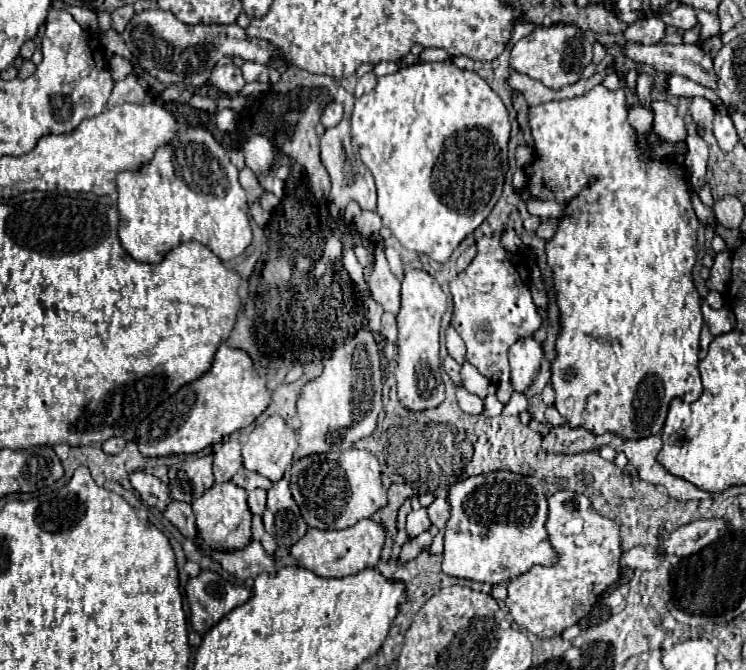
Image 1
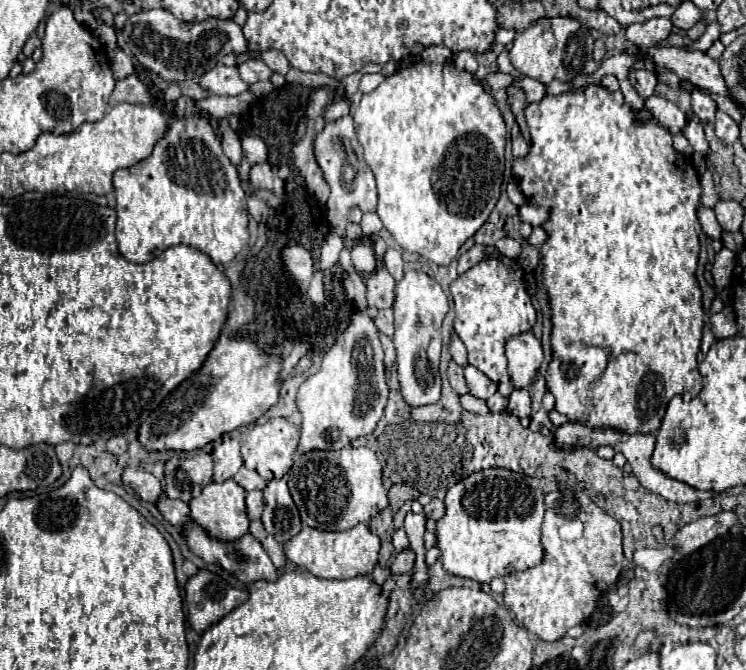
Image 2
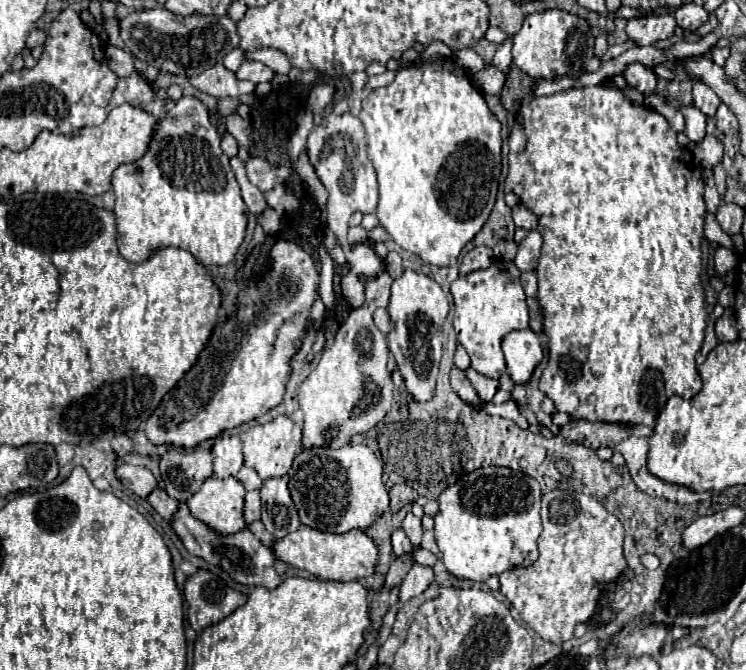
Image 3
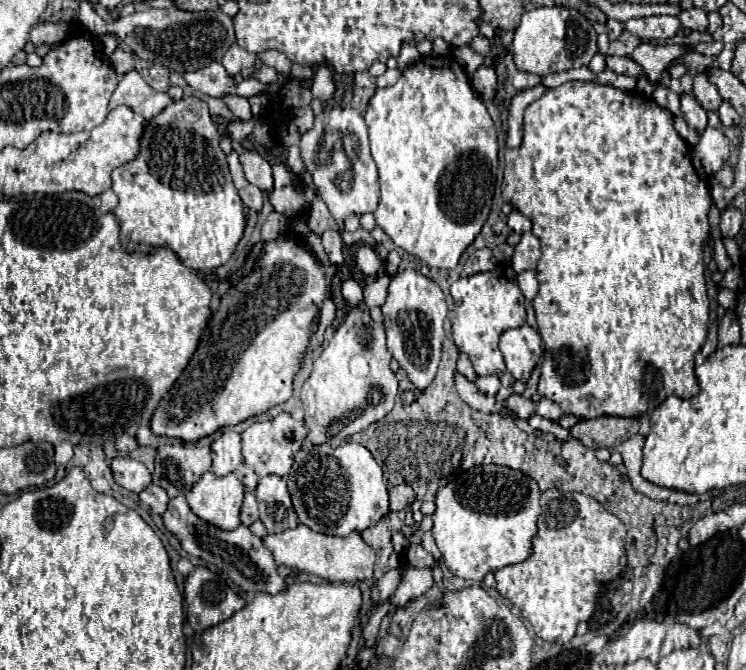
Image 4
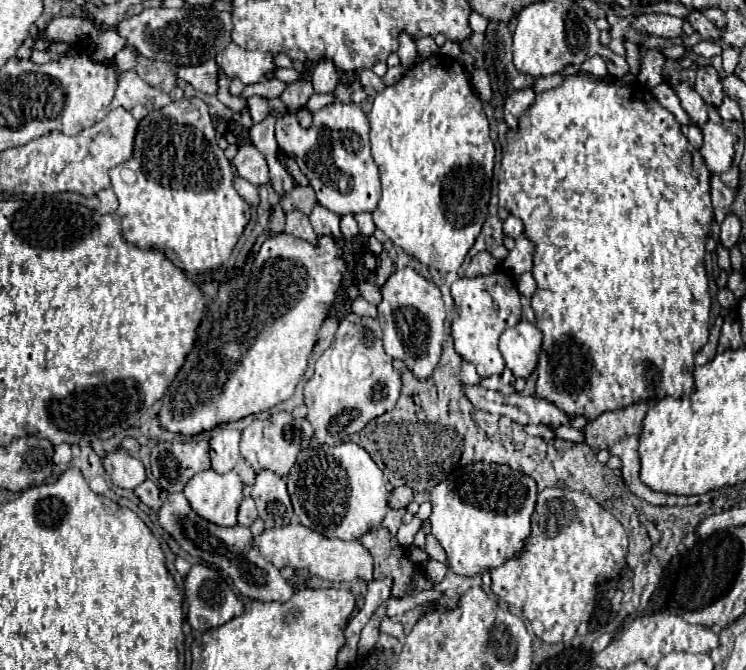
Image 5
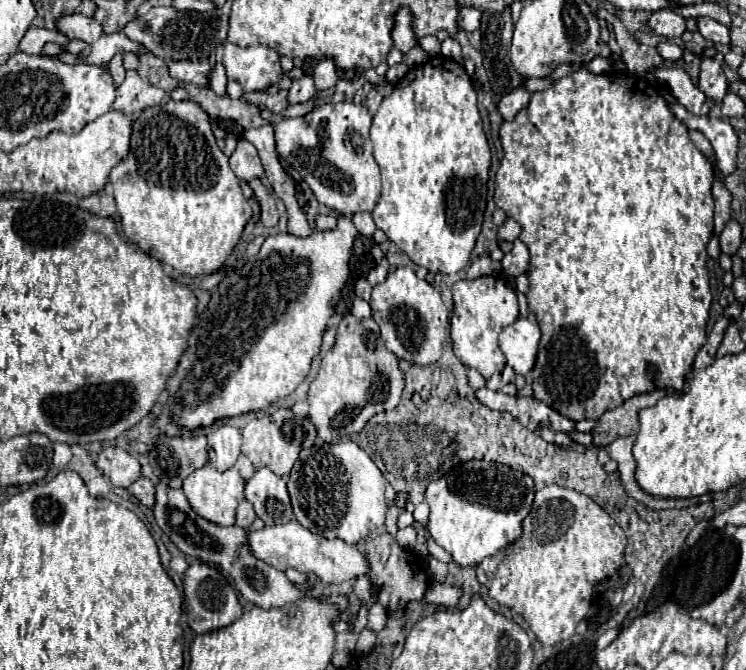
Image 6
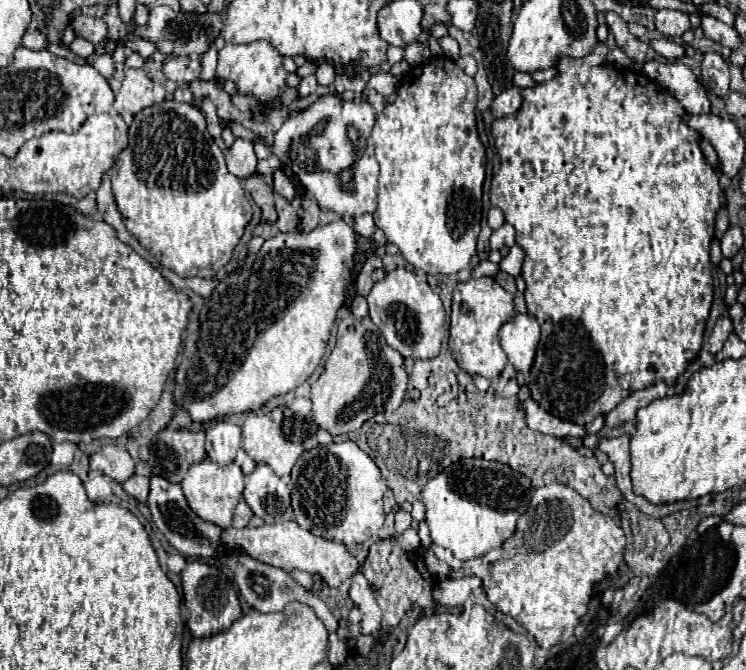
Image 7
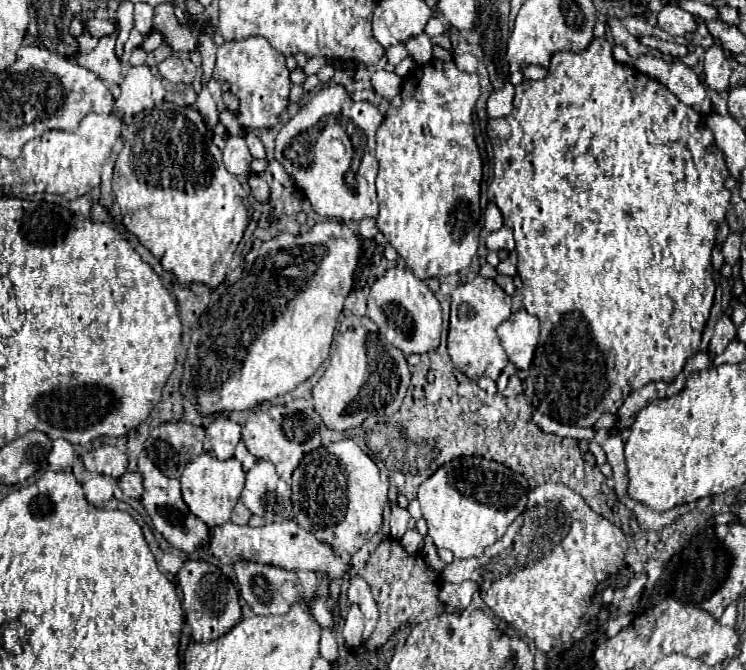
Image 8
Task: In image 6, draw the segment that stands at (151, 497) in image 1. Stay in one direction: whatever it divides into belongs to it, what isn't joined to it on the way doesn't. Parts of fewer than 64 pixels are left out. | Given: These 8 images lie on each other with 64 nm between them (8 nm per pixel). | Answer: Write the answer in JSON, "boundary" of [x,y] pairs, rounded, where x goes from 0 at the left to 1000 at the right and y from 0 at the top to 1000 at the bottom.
{"boundary":[[[145,666],[129,681],[129,699],[147,713],[153,725],[172,728],[182,713],[188,713],[188,693],[169,672],[158,666]]]}

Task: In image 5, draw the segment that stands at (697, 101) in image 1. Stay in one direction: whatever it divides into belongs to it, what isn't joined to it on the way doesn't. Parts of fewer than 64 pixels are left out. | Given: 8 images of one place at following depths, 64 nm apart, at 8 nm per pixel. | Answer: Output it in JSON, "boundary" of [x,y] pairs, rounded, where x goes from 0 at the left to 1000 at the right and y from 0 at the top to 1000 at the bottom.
{"boundary":[[[946,96],[936,101],[936,113],[933,113],[933,137],[944,146],[944,152],[965,158],[968,146],[971,146],[971,131],[968,131],[968,116],[962,113],[960,101]]]}

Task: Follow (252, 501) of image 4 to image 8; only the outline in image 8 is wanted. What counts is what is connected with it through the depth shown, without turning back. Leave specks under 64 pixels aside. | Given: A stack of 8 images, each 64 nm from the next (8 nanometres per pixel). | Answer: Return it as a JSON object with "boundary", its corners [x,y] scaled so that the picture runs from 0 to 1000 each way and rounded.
{"boundary":[[[319,749],[314,755],[314,761],[311,761],[308,779],[314,779],[314,782],[332,782],[332,773],[335,773],[335,764],[330,761],[330,755],[324,749]]]}

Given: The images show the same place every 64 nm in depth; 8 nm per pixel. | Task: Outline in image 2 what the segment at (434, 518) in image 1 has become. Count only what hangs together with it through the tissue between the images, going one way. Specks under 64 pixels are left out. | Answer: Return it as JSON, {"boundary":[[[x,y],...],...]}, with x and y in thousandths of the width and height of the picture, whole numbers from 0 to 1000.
{"boundary":[[[582,743],[576,752],[571,752],[571,755],[568,755],[568,767],[571,767],[574,773],[579,773],[579,776],[592,773],[592,770],[595,770],[595,752],[592,752],[592,746]]]}

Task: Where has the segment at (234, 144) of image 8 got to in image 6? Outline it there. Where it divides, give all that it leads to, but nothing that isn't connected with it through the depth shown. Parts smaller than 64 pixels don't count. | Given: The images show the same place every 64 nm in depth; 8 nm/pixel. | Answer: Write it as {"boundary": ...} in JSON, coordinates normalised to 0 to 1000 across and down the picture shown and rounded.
{"boundary":[[[319,209],[319,218],[314,230],[308,233],[308,251],[322,269],[340,269],[340,266],[354,266],[354,251],[349,242],[349,233],[332,209]]]}

